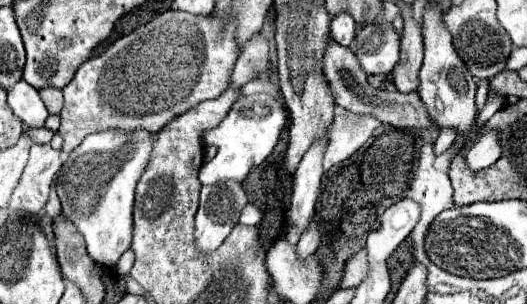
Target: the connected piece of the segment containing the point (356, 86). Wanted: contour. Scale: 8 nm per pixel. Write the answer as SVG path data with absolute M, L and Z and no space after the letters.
M332 37L328 39L326 51L324 51L324 77L328 81L330 93L334 97L334 103L342 109L354 111L354 113L362 113L362 115L372 115L376 119L380 119L382 123L388 123L392 127L400 127L400 129L426 129L426 131L434 131L436 125L428 119L426 109L420 101L420 95L414 93L400 93L400 91L386 91L386 89L374 89L366 83L366 75L360 69L360 63L356 59L356 55L352 53L350 47L342 47L338 45Z

